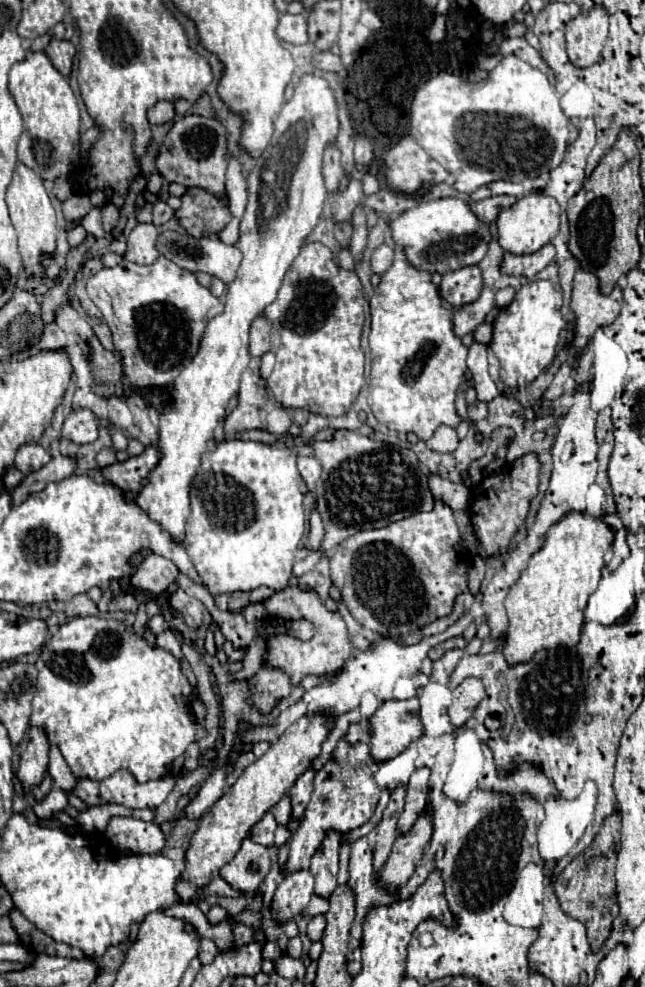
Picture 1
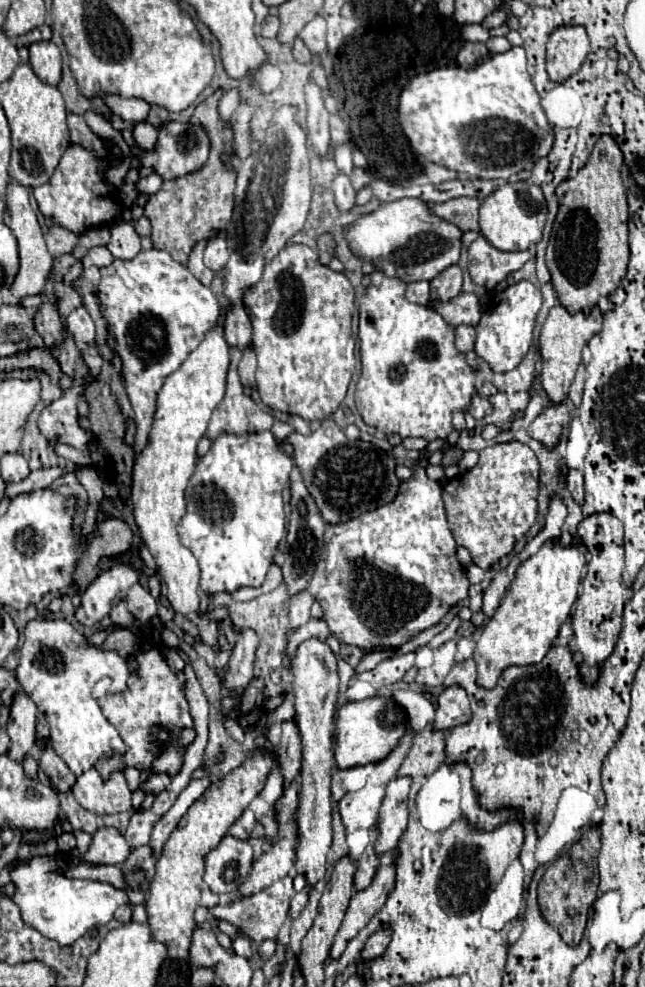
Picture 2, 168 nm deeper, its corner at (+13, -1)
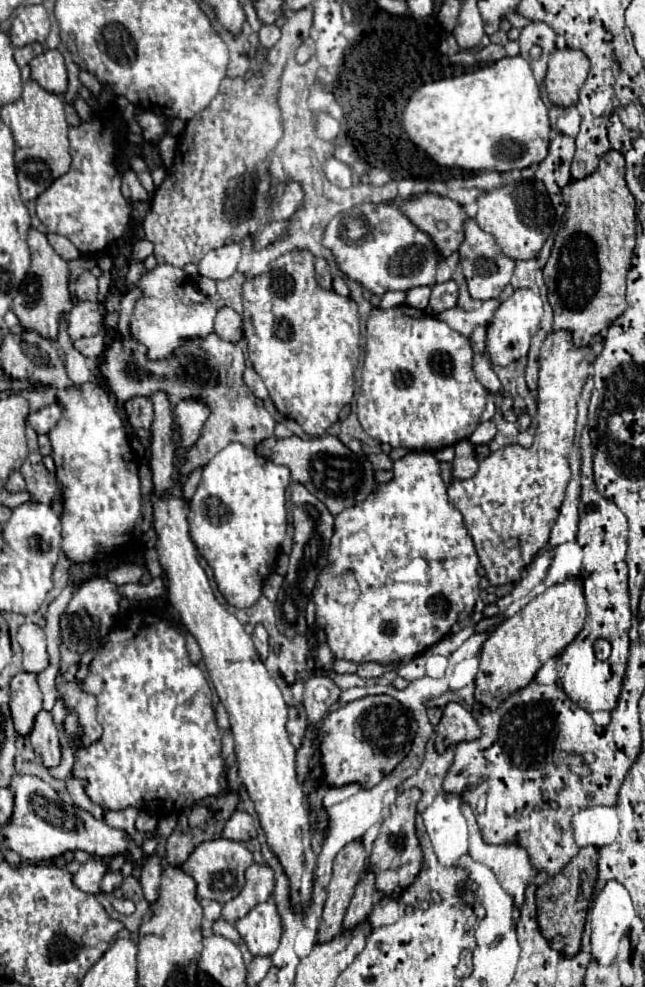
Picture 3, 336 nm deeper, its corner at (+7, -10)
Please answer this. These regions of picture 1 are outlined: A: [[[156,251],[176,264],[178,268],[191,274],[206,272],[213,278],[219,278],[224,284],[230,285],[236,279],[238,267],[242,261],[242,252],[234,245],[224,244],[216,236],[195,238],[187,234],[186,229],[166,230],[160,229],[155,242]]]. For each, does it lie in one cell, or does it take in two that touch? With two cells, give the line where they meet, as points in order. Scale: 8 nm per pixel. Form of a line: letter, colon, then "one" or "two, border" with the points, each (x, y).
A: one

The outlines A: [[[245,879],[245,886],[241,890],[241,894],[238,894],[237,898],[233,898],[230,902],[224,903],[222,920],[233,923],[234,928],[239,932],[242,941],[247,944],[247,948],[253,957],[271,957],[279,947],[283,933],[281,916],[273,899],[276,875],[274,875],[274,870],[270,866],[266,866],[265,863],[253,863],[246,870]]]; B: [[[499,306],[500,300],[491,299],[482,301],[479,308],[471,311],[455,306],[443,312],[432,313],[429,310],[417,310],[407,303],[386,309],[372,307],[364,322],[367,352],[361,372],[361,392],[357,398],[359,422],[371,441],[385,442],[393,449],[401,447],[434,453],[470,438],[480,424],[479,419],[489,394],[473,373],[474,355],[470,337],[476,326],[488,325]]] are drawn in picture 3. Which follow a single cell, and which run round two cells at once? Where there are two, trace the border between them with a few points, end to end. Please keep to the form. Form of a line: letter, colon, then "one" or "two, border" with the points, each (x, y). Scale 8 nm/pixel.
A: two, border (272, 898), (257, 903), (233, 923)
B: two, border (432, 313), (433, 316), (444, 321), (451, 328), (469, 339)

